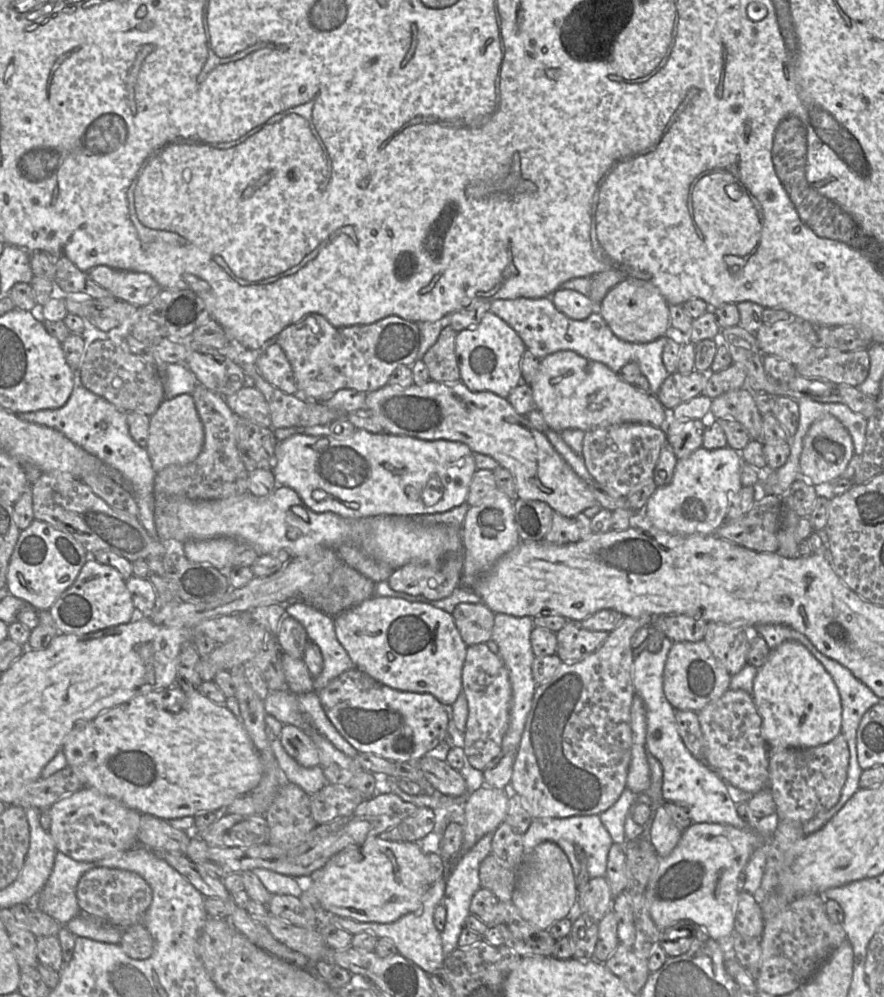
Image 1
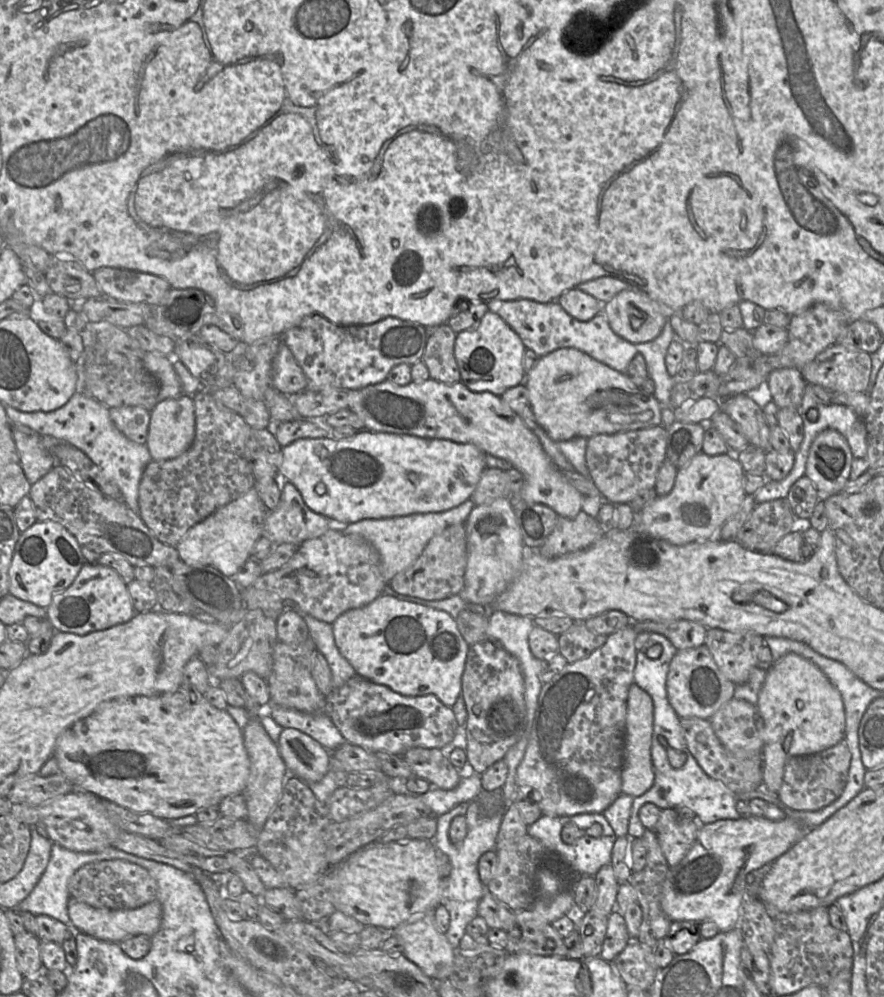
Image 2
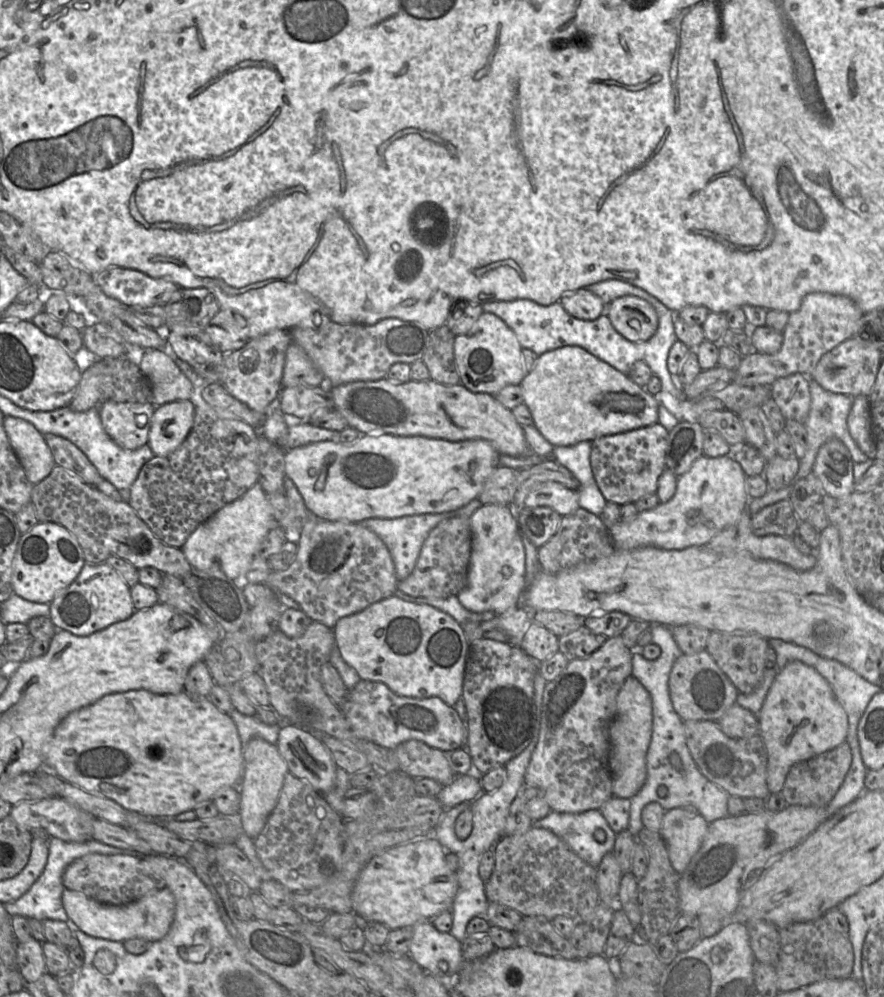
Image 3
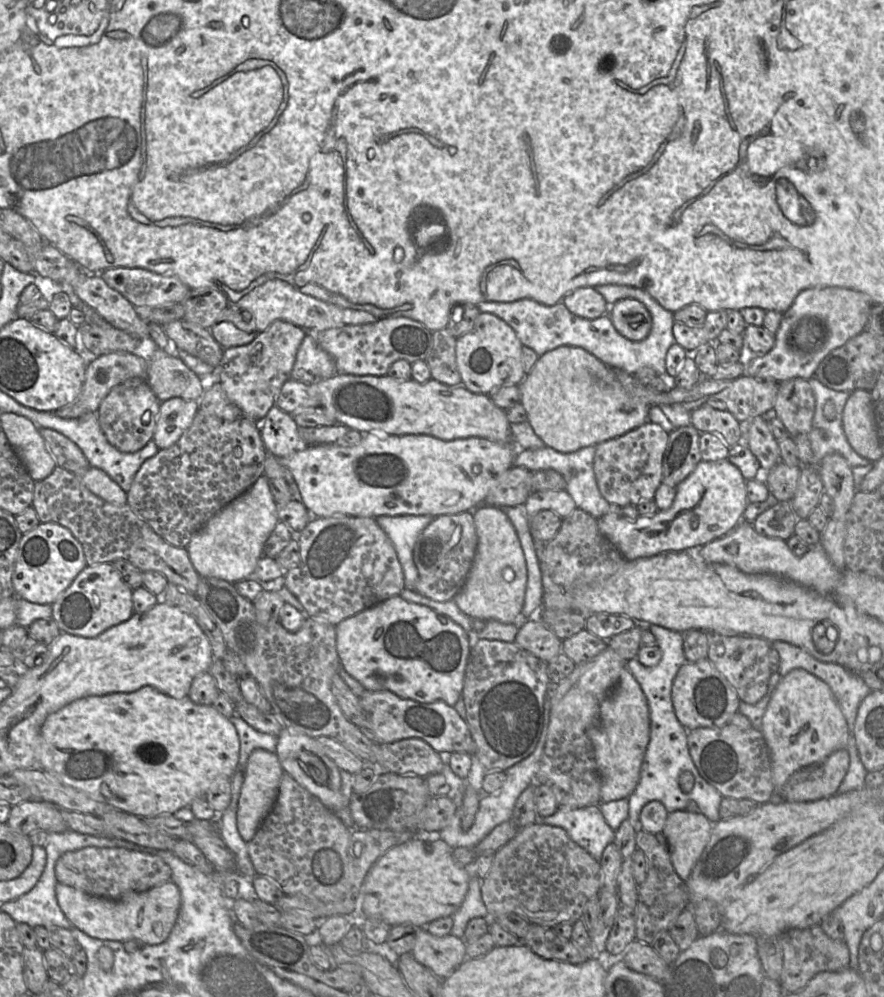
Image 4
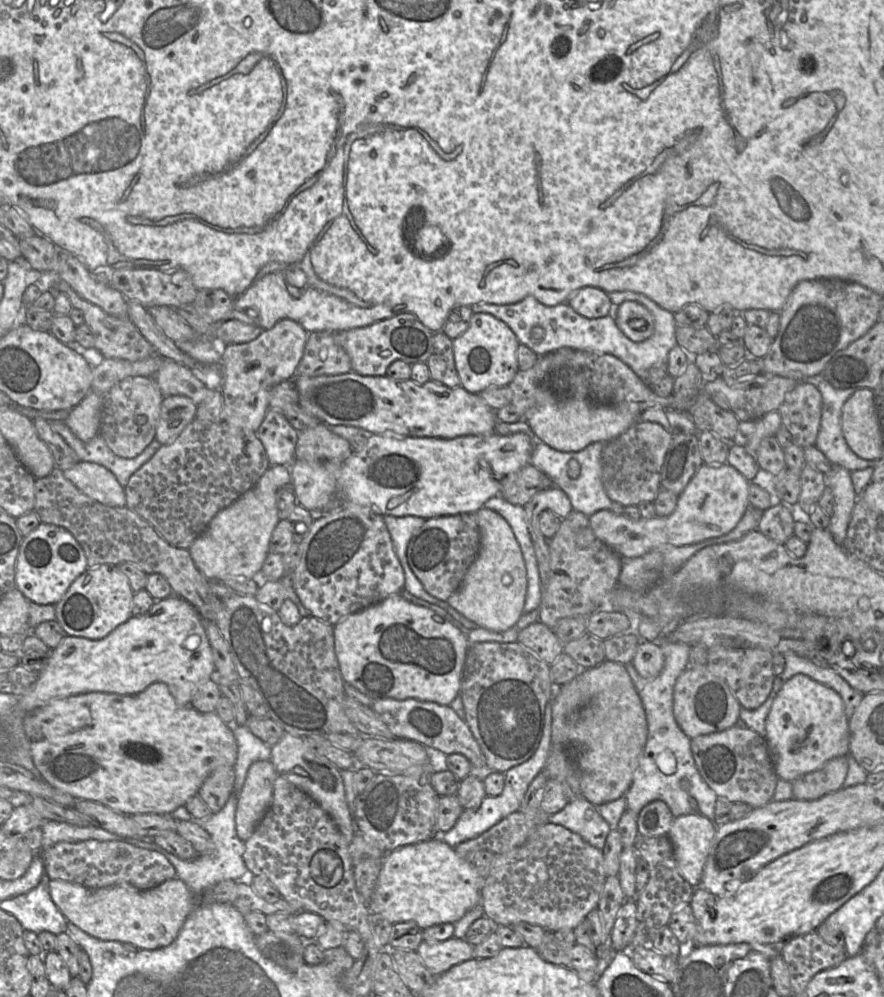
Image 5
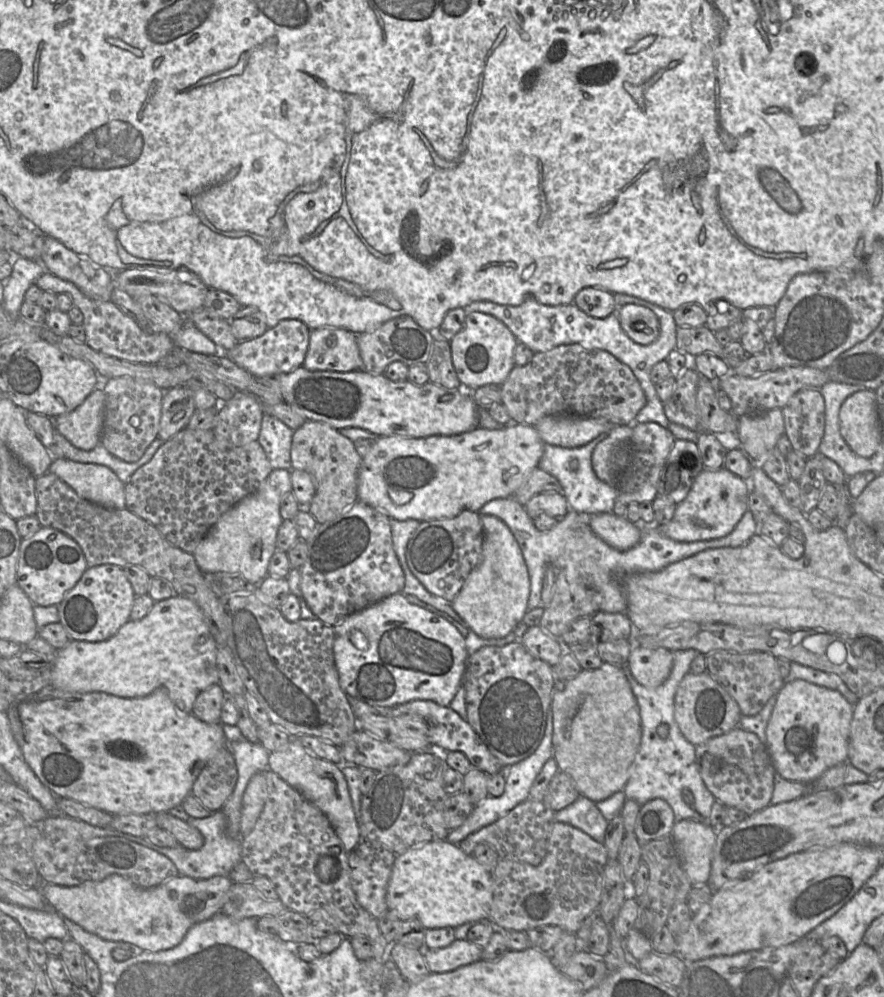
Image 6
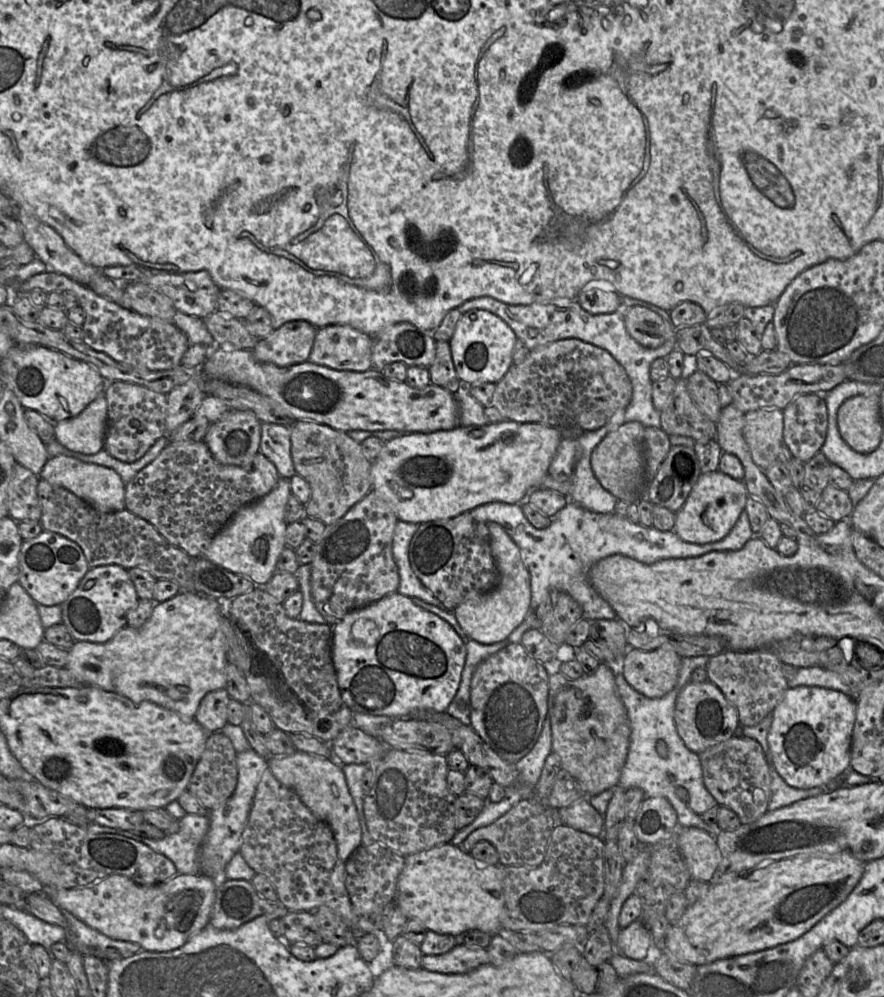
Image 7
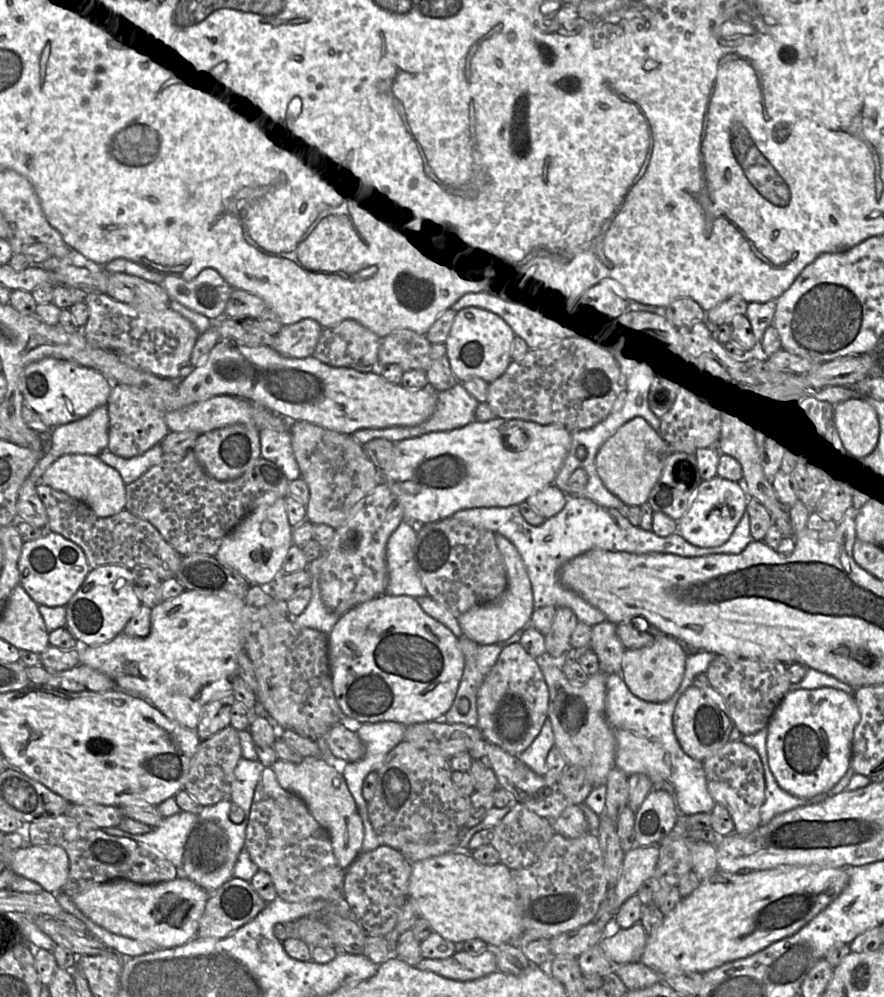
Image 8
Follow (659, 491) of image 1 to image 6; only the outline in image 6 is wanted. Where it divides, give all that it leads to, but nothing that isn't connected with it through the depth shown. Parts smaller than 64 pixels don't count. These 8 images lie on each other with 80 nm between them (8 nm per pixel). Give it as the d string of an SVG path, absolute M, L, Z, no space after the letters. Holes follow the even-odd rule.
M724 467L717 470L704 468L695 478L686 498L677 505L673 518L660 525L662 532L678 542L718 539L729 534L748 510L751 492L748 481L734 475ZM611 512L599 513L587 518L592 531L616 550L628 550L640 541L640 528L626 517L619 517Z

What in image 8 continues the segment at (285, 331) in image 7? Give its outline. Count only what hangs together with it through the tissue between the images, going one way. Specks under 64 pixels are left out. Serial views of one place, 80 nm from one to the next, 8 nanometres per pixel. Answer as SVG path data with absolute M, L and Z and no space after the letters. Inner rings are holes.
M303 319L297 323L285 325L275 335L271 346L279 354L290 358L306 358L314 354L322 326L313 319Z

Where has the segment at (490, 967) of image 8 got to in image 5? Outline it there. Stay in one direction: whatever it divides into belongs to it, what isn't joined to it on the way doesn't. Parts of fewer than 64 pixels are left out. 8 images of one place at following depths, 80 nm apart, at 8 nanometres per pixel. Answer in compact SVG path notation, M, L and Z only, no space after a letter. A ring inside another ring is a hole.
M451 937L435 943L423 940L416 952L427 969L437 977L453 966L472 959L473 946L465 939Z

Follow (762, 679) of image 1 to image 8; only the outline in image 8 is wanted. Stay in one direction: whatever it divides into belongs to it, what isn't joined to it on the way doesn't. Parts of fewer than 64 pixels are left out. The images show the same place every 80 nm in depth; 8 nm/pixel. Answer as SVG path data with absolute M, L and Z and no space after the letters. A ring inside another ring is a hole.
M832 687L789 690L767 726L768 764L780 788L799 798L832 789L851 768L852 740L859 721L852 694Z

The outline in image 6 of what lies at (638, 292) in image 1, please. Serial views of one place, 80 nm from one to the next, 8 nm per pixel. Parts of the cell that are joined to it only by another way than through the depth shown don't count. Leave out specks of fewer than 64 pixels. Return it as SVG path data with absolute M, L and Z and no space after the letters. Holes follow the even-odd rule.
M625 304L617 307L620 325L630 339L640 345L654 342L660 333L660 323L656 314L649 308Z

